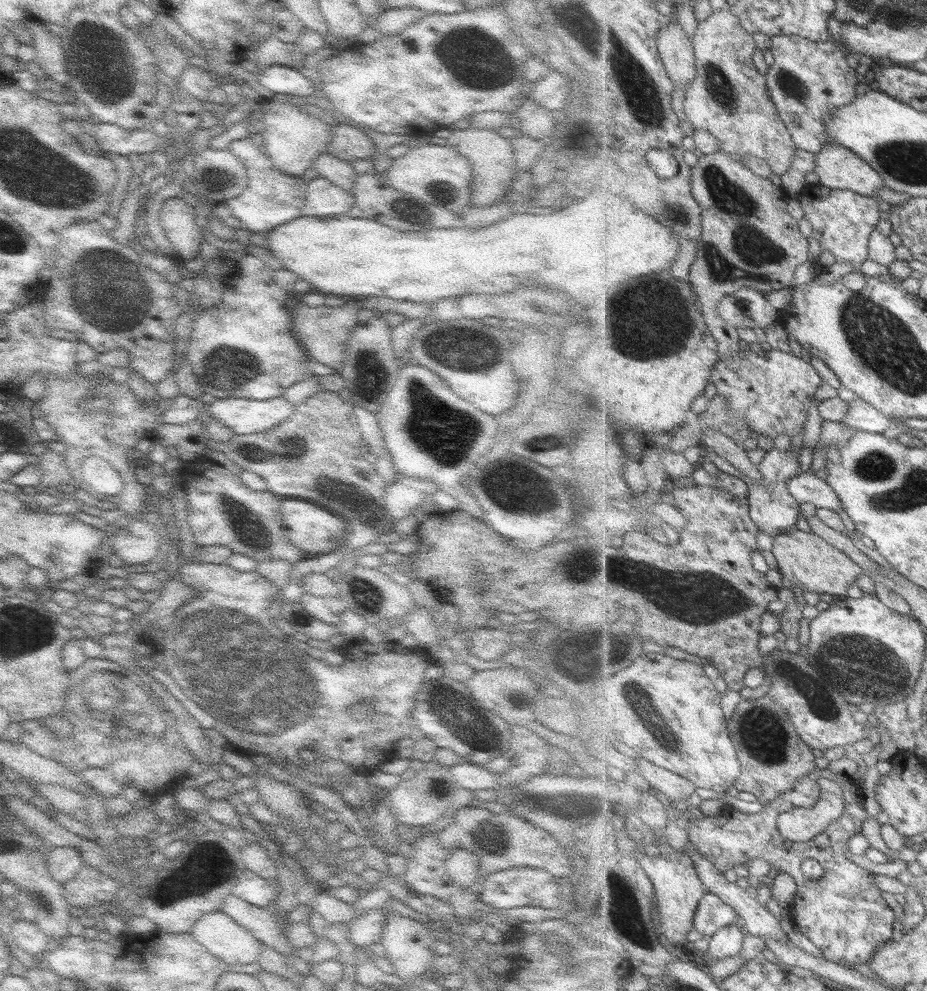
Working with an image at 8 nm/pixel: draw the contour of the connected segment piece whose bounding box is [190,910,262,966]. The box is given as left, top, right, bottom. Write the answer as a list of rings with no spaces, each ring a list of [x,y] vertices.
[[[222,910],[202,915],[190,932],[212,954],[232,958],[244,966],[259,962],[262,942]]]

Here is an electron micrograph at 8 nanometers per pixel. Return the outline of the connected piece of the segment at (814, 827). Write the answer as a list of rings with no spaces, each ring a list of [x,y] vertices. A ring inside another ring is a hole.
[[[792,808],[782,813],[778,821],[778,828],[784,838],[788,840],[813,844],[820,842],[826,829],[832,823],[838,822],[846,813],[845,810],[834,810],[834,812],[818,812],[806,808]]]

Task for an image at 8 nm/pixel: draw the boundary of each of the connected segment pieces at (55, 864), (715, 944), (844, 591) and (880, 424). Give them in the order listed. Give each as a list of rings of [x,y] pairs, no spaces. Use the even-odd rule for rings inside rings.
[[[54,847],[48,856],[48,871],[62,885],[65,885],[66,881],[70,881],[84,865],[80,847]]]
[[[737,925],[720,930],[710,939],[709,950],[703,957],[708,962],[716,962],[740,955],[745,944],[746,931]]]
[[[797,529],[790,534],[782,533],[775,537],[772,551],[778,560],[781,574],[803,591],[841,598],[848,594],[850,586],[858,583],[858,579],[867,577],[864,568],[852,556],[814,532]]]
[[[860,398],[850,402],[850,412],[844,419],[844,424],[856,431],[882,435],[887,433],[894,422],[895,420],[892,417],[886,416],[876,406]]]

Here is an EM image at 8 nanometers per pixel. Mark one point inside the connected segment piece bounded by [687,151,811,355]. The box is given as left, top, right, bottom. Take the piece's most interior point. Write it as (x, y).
(750, 239)

